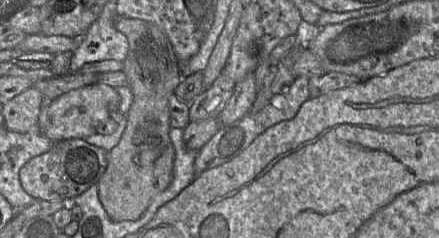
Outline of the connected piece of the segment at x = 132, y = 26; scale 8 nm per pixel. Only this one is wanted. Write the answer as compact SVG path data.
M121 16L114 20L116 29L129 40L129 50L124 60L123 72L134 101L128 111L127 126L119 144L109 151L107 169L99 180L99 200L113 222L138 220L148 208L152 199L171 183L174 173L175 149L170 138L169 98L174 94L182 79L181 63L173 53L167 36L154 24Z

